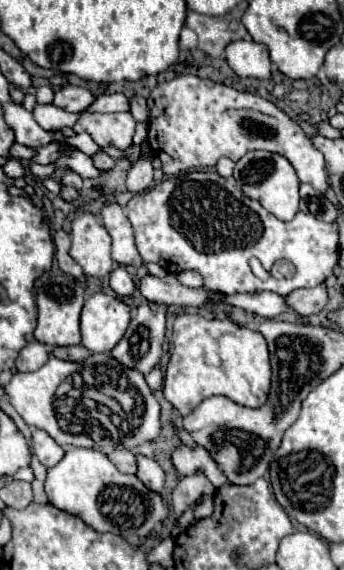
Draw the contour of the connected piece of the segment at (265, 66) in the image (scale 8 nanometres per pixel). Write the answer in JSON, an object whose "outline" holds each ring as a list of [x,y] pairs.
{"outline":[[[252,39],[232,41],[226,47],[226,61],[238,77],[256,77],[256,79],[270,77],[272,63],[268,57],[268,47],[254,43]]]}

